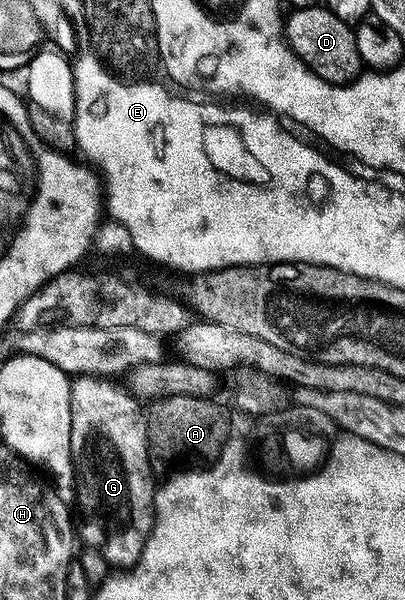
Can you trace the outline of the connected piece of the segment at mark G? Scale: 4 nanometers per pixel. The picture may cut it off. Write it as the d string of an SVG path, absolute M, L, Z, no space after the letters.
M78 376L72 380L72 389L70 390L70 454L72 455L72 470L74 473L74 489L76 488L76 508L74 504L74 516L78 521L78 536L84 539L83 547L85 549L95 549L100 552L102 558L113 569L127 570L132 568L138 562L142 550L146 546L146 538L150 538L152 523L156 517L156 489L157 485L152 484L152 471L154 465L148 456L148 417L141 401L130 394L123 387L118 388L111 381L98 376Z

